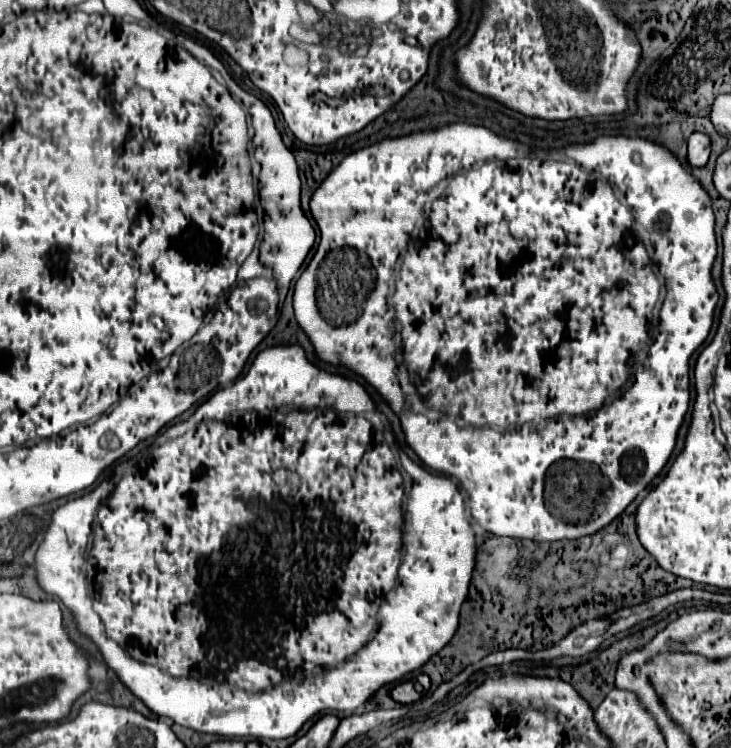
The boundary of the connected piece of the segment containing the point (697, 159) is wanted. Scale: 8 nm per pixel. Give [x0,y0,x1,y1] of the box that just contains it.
[688,132,710,168]

